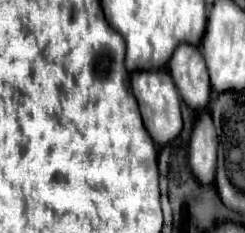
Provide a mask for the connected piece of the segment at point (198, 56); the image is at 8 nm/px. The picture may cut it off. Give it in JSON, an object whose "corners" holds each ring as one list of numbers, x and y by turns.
{"corners":[[180,44,168,62,168,72,180,96,192,110,206,108,210,100,210,80,204,56,198,46]]}

